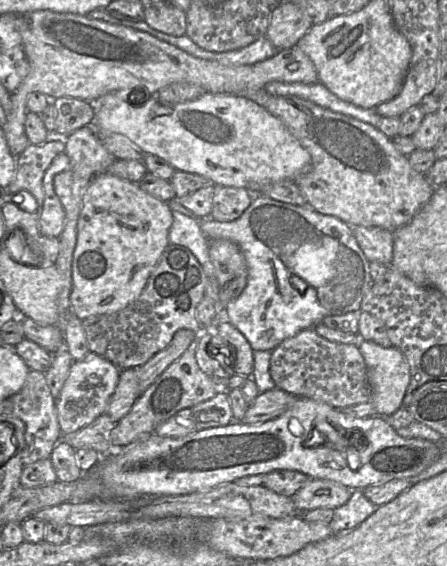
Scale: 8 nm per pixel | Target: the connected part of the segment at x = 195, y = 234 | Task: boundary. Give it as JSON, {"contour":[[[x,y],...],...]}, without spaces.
{"contour":[[[178,211],[172,213],[169,243],[187,247],[199,262],[212,264],[209,257],[209,240],[202,230],[201,221],[195,216],[187,216]]]}

